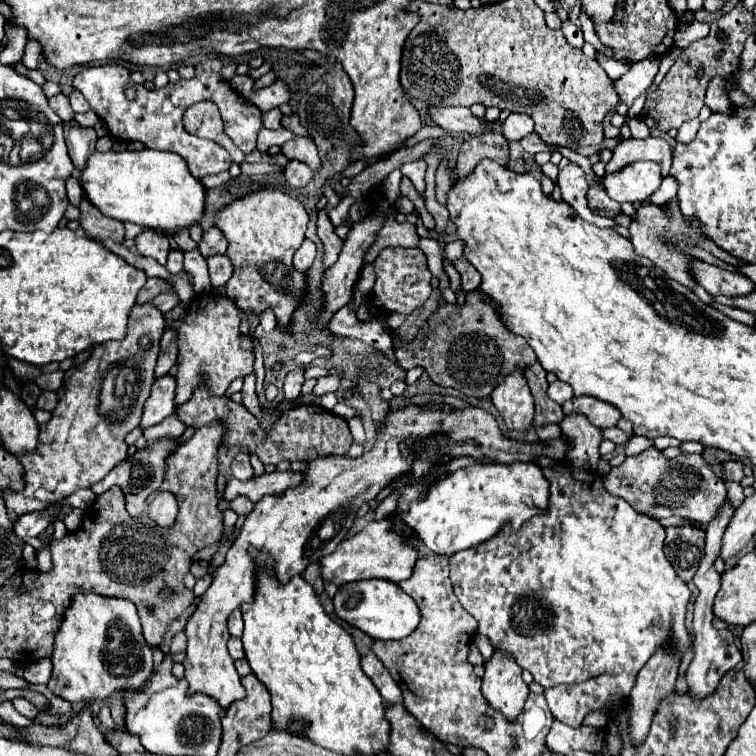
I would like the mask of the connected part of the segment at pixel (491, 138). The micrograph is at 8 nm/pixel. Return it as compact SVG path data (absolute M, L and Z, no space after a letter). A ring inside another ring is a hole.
M484 133L482 137L470 137L462 143L460 155L454 167L454 177L464 179L468 177L470 171L482 161L482 159L492 159L500 165L508 165L508 141L506 137L498 133Z

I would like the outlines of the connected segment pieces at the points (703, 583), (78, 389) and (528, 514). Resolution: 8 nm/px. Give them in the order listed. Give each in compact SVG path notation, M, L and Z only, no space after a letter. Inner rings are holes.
M726 503L720 511L720 515L710 521L706 525L706 557L702 559L696 575L694 575L694 585L698 587L698 597L696 597L696 603L694 603L694 631L696 631L696 641L694 641L694 659L686 671L686 683L688 683L688 695L692 701L702 701L704 697L712 695L718 687L718 681L722 679L724 673L728 673L730 669L734 669L740 661L742 661L742 653L740 649L736 647L734 643L734 635L730 629L714 629L712 627L712 605L714 605L714 597L720 589L720 573L716 573L714 569L714 561L716 557L720 555L720 541L722 541L722 533L726 529L726 525L730 523L730 517L734 515L734 507L730 503Z
M144 303L144 305L136 305L130 313L128 319L128 335L122 341L106 341L102 345L98 345L92 355L66 371L64 375L64 383L62 387L56 391L58 393L58 405L52 411L52 419L46 425L40 425L40 445L34 453L28 455L20 455L20 463L24 467L24 479L26 479L26 489L20 493L12 493L8 491L4 495L4 502L10 519L16 520L24 513L40 511L46 509L46 505L52 505L56 501L64 501L66 497L70 497L74 491L78 489L90 489L94 483L98 483L110 469L114 469L120 461L124 461L124 457L128 455L128 445L124 441L124 437L140 425L142 419L142 409L144 403L150 397L150 389L156 381L154 377L154 365L156 365L156 357L158 357L158 345L160 345L160 337L164 331L164 315L152 305L152 303ZM110 373L114 373L114 411L102 415L100 413L100 391L104 385L104 379L110 377Z
M536 463L470 465L432 485L426 499L412 503L402 519L416 531L428 549L438 555L452 555L490 541L490 537L496 537L506 525L516 531L534 515L542 515L550 503L548 485L550 481L546 481L542 467Z

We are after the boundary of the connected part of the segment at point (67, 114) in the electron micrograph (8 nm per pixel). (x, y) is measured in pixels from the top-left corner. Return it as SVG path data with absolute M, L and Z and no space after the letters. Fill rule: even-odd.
M64 93L56 95L56 97L50 97L50 107L56 111L56 115L62 119L62 121L72 121L74 119L74 111L70 109L70 101Z

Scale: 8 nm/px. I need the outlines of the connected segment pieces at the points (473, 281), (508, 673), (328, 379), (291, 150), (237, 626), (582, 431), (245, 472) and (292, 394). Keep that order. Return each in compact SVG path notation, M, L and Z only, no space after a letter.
M460 257L460 259L454 263L454 267L456 267L458 273L462 275L462 289L464 289L464 291L474 291L474 289L480 287L480 273L478 273L464 257Z
M494 651L494 657L484 663L484 677L482 677L482 693L488 699L488 703L500 711L508 721L514 721L518 713L522 713L522 705L526 703L526 697L530 695L528 685L522 679L522 669L514 663L514 659L502 651Z
M329 375L321 377L317 380L318 387L321 386L321 389L313 389L313 393L317 396L323 396L329 392L335 392L340 385L340 378L335 375Z
M294 137L292 141L284 143L282 145L282 153L288 157L288 159L298 159L302 163L306 163L310 169L318 171L322 169L322 163L320 163L320 157L318 157L318 149L316 145L312 143L312 139L306 139L306 137Z
M236 609L228 617L228 631L232 637L242 637L242 613L240 613L240 609Z
M580 413L566 415L560 423L560 429L566 443L570 443L570 451L566 453L570 465L586 471L596 471L600 461L598 447L602 443L602 431Z
M238 453L236 459L232 461L232 475L240 481L248 481L252 477L252 465L250 465L250 457L248 453Z
M294 369L286 375L284 379L284 397L286 399L298 399L300 397L300 387L304 383L304 375L302 375L302 369Z

